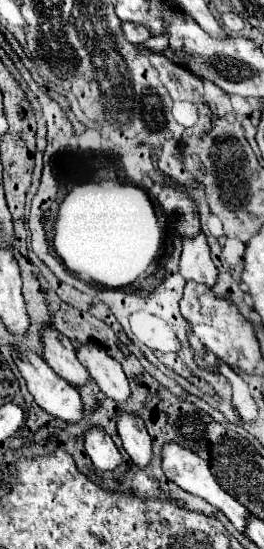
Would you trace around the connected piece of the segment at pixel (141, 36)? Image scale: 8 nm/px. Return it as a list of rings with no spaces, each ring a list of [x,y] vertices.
[[[124,22],[122,24],[122,32],[124,32],[124,38],[130,42],[130,44],[144,44],[150,36],[148,32],[144,30],[144,26],[140,24],[132,24],[132,22]]]

